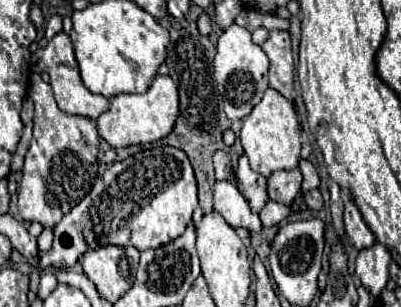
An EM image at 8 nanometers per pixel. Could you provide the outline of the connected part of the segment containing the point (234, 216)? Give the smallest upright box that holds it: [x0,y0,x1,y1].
[213,181,259,231]

